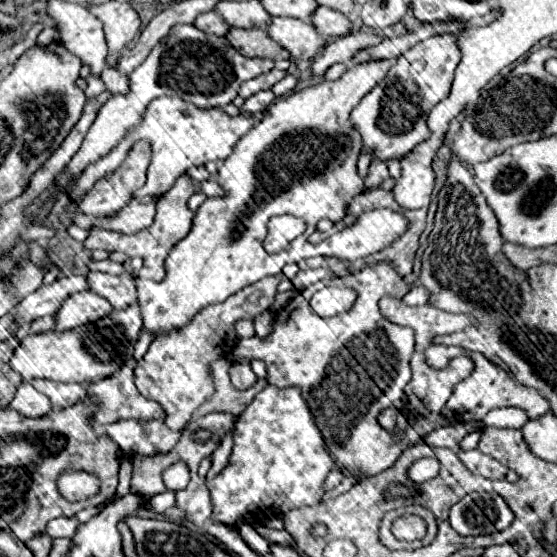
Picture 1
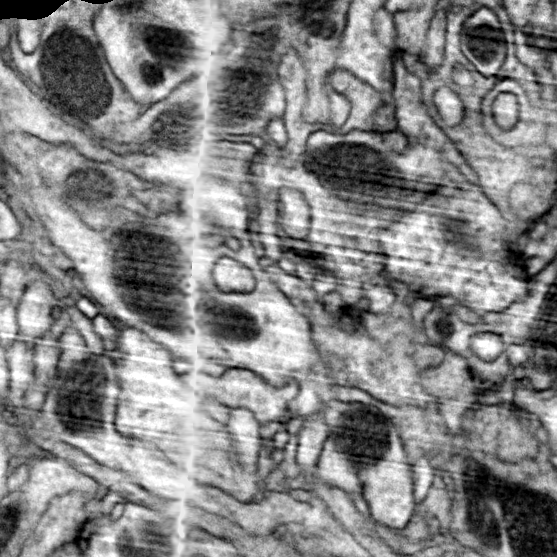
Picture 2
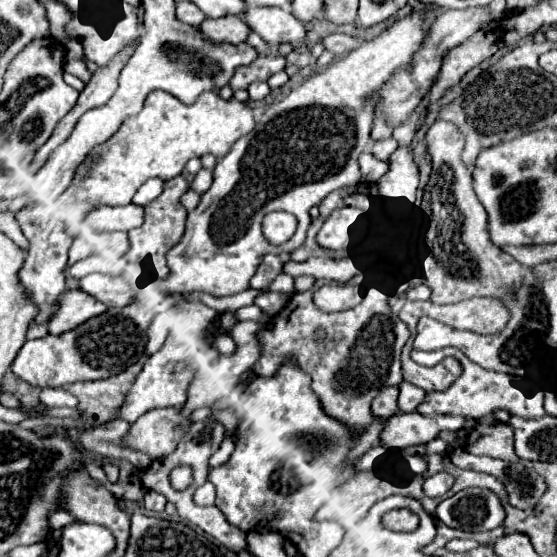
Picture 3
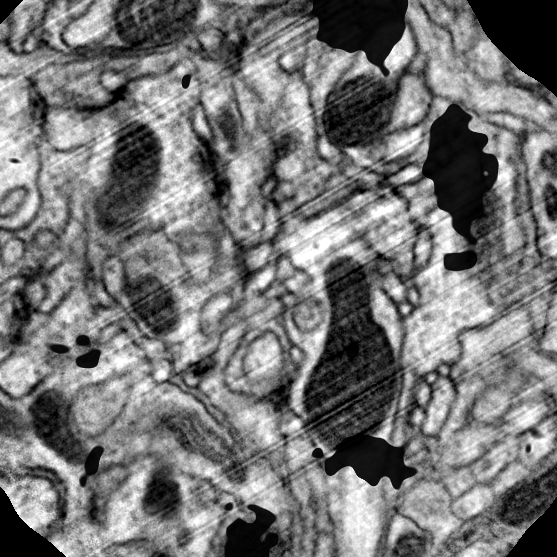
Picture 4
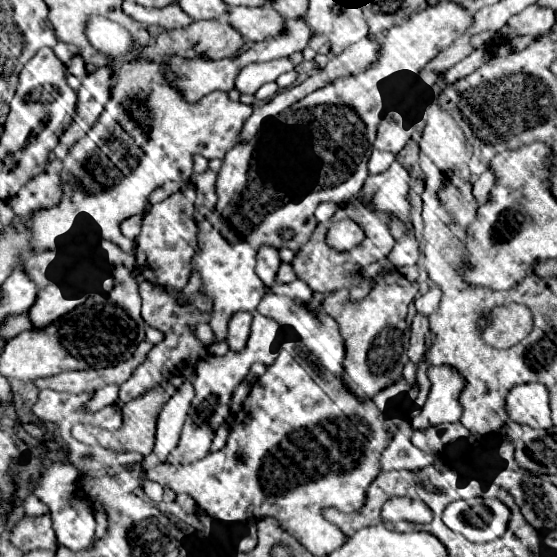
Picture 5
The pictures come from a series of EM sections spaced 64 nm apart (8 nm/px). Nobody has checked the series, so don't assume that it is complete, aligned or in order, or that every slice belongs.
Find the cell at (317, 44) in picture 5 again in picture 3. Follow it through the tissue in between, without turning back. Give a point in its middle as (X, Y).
(338, 44)

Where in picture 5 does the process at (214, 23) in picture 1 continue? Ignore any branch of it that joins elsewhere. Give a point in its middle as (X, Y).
(169, 17)

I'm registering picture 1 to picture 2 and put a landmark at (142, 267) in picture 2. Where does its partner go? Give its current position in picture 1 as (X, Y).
(315, 146)

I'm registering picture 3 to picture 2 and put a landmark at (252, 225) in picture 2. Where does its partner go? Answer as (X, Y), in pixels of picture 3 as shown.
(325, 253)

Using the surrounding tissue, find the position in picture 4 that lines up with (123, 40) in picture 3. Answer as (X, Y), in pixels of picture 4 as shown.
(551, 328)

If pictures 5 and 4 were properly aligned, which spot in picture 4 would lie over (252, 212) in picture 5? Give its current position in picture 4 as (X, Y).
(345, 305)

